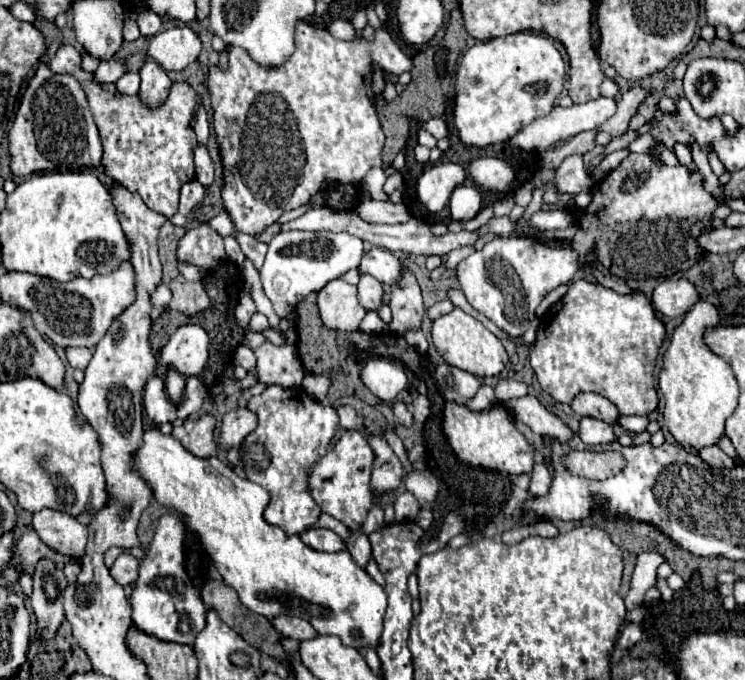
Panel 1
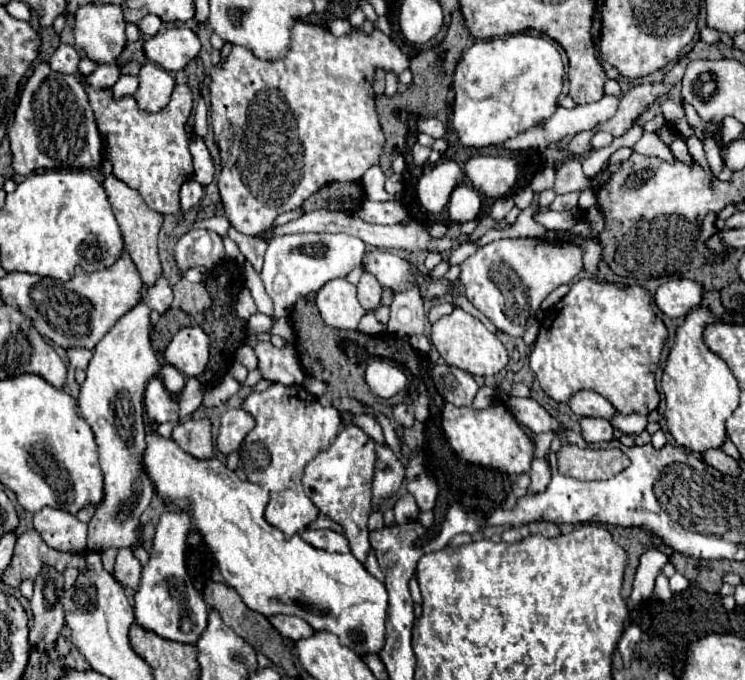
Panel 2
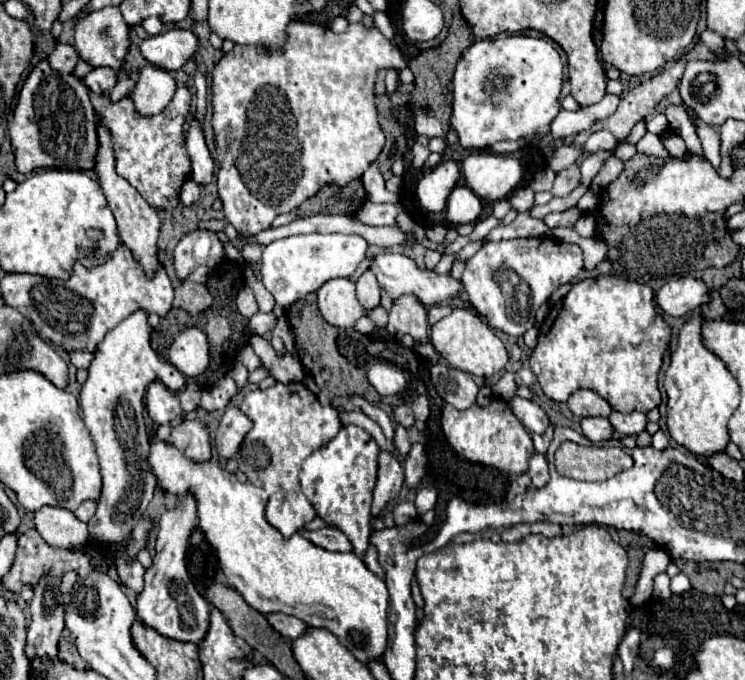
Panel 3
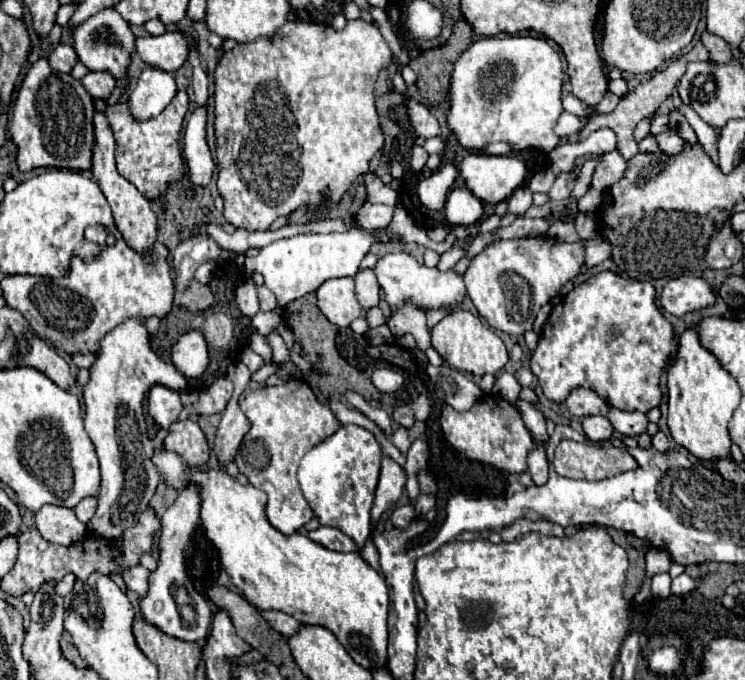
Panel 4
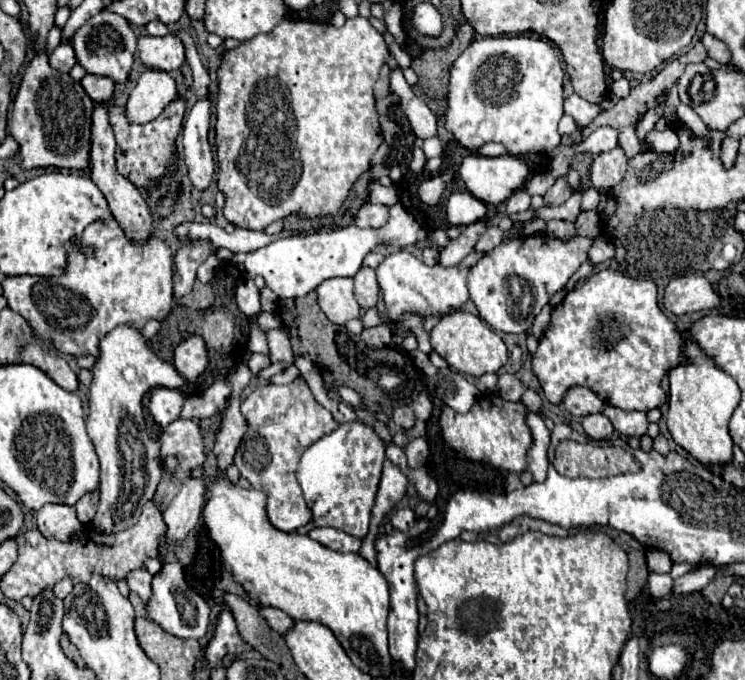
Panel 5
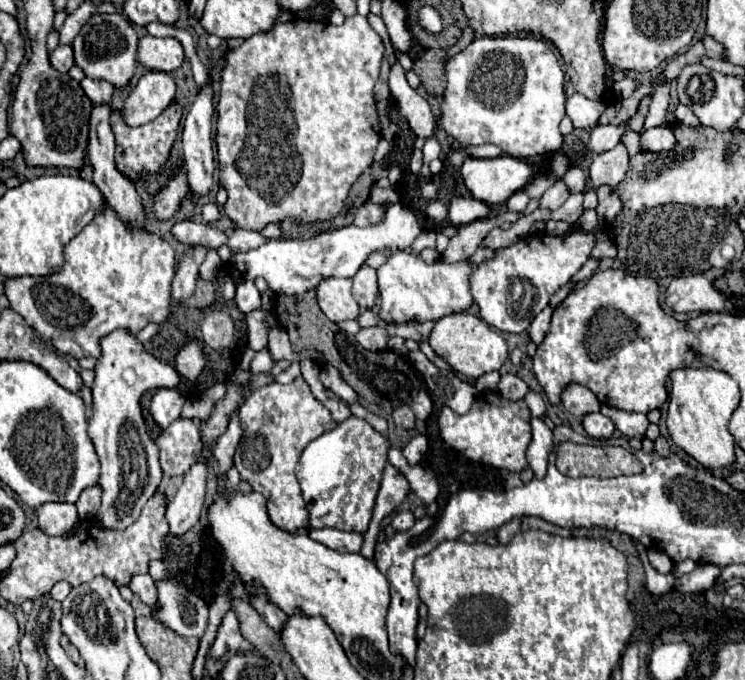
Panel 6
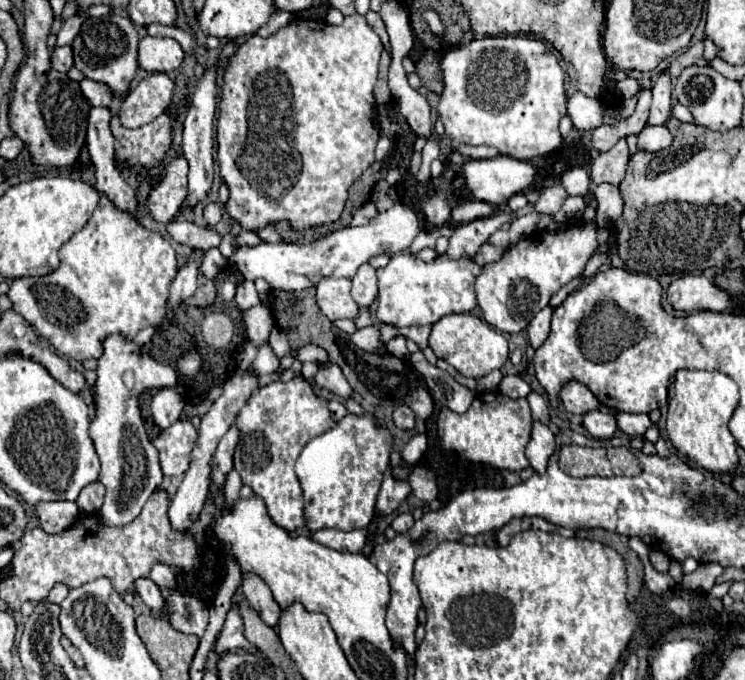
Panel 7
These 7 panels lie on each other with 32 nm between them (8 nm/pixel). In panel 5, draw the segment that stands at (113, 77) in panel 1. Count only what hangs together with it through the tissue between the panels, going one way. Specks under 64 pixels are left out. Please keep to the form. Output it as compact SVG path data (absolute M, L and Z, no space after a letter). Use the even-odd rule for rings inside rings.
M86 74L82 78L82 86L94 102L108 102L114 94L114 82L110 78L100 78L94 74Z

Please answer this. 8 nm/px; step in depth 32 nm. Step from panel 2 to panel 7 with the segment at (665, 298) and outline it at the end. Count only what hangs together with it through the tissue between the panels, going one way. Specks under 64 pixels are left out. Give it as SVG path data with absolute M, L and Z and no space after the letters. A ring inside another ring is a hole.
M683 274L666 290L668 302L678 312L724 312L728 306L728 294L714 286L703 274Z

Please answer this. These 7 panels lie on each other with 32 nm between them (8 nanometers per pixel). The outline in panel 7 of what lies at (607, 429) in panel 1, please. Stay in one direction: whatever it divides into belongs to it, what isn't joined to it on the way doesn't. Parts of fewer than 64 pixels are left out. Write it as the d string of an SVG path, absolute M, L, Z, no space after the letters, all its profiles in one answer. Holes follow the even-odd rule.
M594 410L584 416L584 428L594 438L612 438L612 434L616 432L616 420L612 414L602 414L600 410Z

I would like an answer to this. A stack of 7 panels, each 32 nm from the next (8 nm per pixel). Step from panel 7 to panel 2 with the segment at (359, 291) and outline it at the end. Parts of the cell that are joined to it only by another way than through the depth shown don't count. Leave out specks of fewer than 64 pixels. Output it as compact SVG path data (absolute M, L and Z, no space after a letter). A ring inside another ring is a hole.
M364 272L358 282L358 302L366 310L376 310L380 306L380 296L382 296L380 282L372 274Z

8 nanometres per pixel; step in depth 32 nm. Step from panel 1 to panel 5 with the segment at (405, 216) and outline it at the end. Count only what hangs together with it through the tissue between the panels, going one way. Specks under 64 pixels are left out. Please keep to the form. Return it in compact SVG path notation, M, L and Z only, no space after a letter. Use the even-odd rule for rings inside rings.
M366 202L358 210L358 222L354 222L354 224L358 224L360 228L380 228L388 222L388 214L390 214L388 206Z

